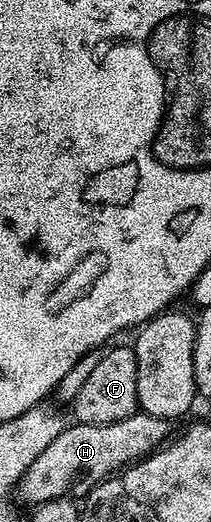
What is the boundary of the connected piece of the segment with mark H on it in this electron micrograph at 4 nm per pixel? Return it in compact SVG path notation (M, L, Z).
M143 413L106 425L73 422L65 426L58 437L54 437L54 441L38 453L34 465L26 469L18 484L18 499L20 495L22 502L35 505L50 499L87 496L103 479L109 479L165 446L166 440L173 434L172 427L167 419Z

